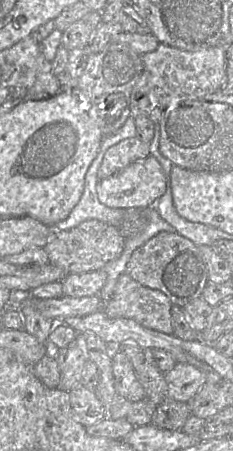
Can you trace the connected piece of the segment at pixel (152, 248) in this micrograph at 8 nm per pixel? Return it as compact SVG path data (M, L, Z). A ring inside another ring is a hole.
M176 231L160 232L137 248L128 262L126 274L141 285L162 292L173 305L181 308L200 298L209 282L199 247Z

